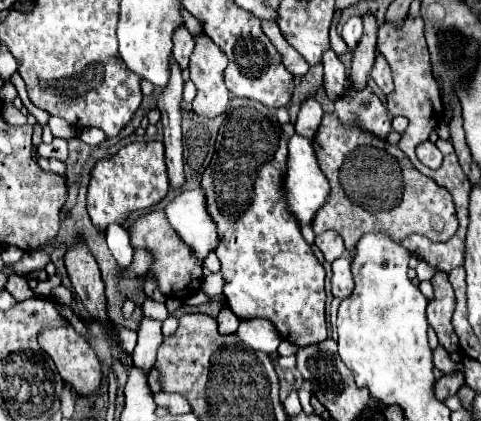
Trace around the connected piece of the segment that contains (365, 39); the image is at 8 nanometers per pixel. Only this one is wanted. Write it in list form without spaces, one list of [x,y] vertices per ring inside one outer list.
[[[362,16],[362,20],[364,20],[364,34],[356,44],[356,48],[352,50],[350,80],[354,90],[360,90],[366,86],[376,60],[376,30],[378,30],[376,20],[372,16]]]

